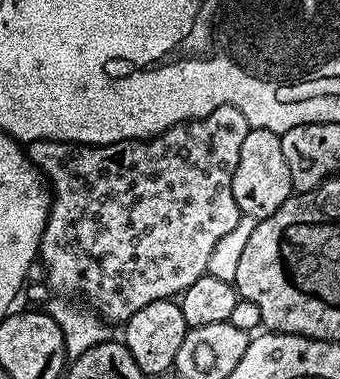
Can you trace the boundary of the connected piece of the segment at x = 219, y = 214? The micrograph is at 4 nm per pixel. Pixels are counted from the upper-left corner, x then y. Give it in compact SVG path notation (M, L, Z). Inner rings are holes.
M221 105L205 117L173 125L169 130L163 131L160 135L154 135L149 140L130 139L100 147L94 147L88 143L66 143L52 139L42 139L26 144L27 156L31 158L35 168L47 180L51 192L51 212L47 218L45 233L41 237L39 255L41 263L43 259L44 265L47 266L45 279L52 292L63 297L84 295L88 299L86 302L89 304L90 310L100 319L111 325L114 323L123 325L126 324L129 317L133 317L133 313L137 313L137 309L145 309L145 305L153 305L153 301L175 299L182 295L185 289L189 289L189 285L193 285L193 281L208 274L209 257L213 253L217 241L221 241L221 237L225 237L225 233L230 233L241 217L237 201L233 201L233 173L237 169L237 157L241 157L241 145L245 142L245 133L249 133L251 129L245 121L241 109L233 109L233 105Z

